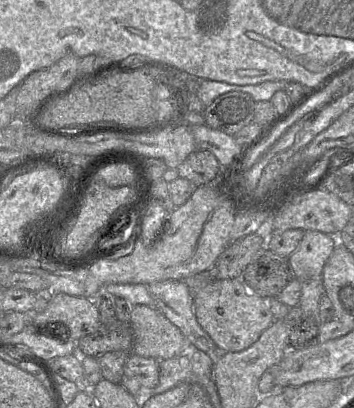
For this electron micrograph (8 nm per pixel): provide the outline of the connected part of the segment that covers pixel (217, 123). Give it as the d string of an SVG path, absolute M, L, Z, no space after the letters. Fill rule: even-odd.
M231 91L218 96L205 109L205 124L234 135L254 120L254 99L247 93Z

